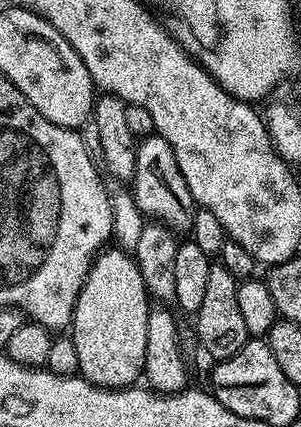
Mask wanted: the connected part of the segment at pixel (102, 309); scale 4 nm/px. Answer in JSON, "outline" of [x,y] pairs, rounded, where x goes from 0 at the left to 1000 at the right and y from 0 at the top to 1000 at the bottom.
{"outline":[[[339,583],[296,623],[296,644],[243,724],[236,789],[262,834],[266,883],[359,913],[412,913],[482,871],[502,691],[439,593],[362,583]]]}

